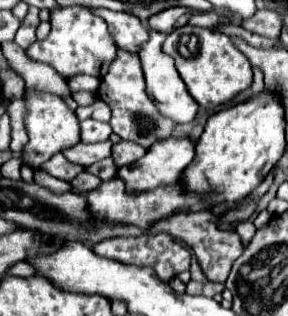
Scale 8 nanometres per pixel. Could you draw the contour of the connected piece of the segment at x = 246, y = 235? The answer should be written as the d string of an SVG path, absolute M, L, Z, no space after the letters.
M245 220L245 222L237 222L237 224L233 226L233 230L239 234L241 244L243 244L243 246L249 246L249 242L253 240L253 234L255 234L255 226L253 226L253 222L249 222L249 220Z

